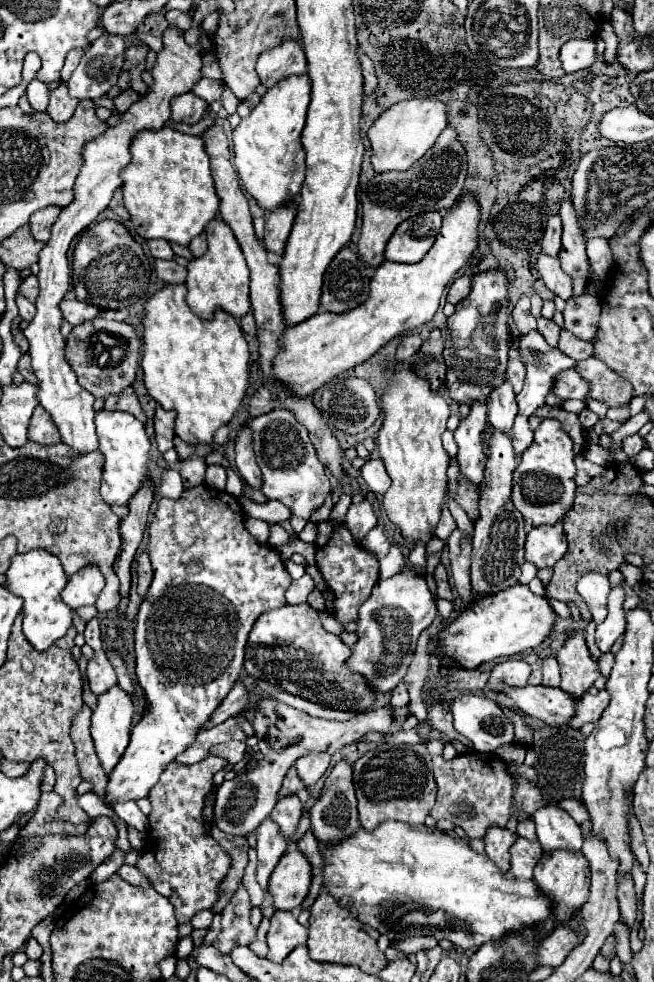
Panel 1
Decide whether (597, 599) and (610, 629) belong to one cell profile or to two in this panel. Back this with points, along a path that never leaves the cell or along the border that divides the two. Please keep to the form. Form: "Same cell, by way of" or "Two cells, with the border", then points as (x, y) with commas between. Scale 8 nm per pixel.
Two cells, with the border (598, 625), (602, 624), (605, 621), (606, 615), (608, 614), (608, 597), (612, 588)

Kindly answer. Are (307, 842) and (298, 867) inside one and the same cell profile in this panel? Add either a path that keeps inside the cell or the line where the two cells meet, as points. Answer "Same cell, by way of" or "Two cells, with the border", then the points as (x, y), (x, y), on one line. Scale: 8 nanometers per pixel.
Two cells, with the border (294, 848), (299, 849), (303, 854), (305, 854), (306, 859), (309, 859), (313, 873), (309, 893), (307, 894), (305, 901), (302, 903), (301, 908)

